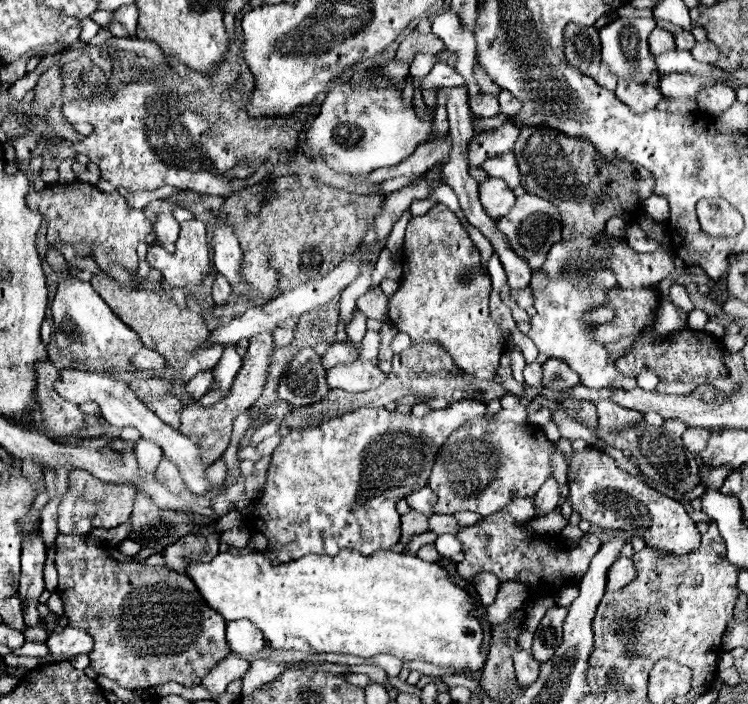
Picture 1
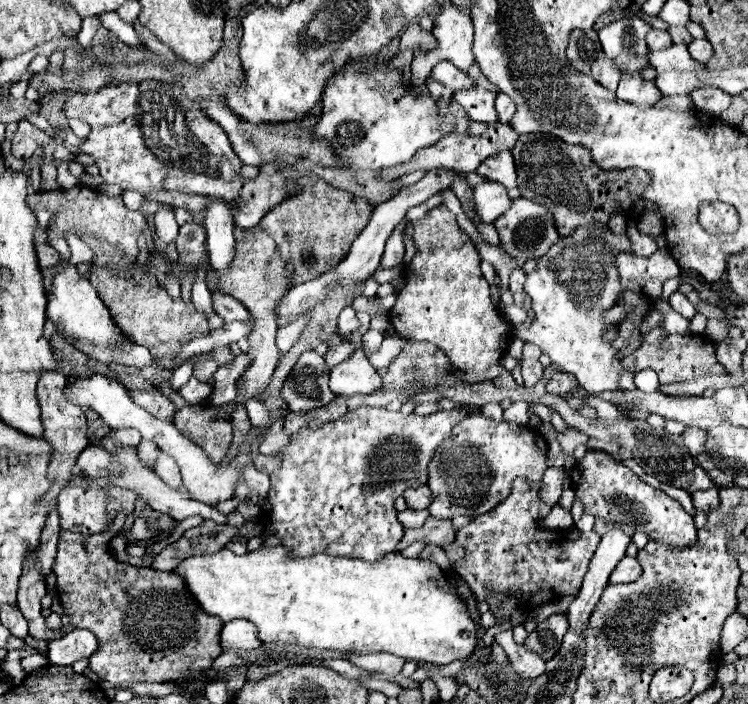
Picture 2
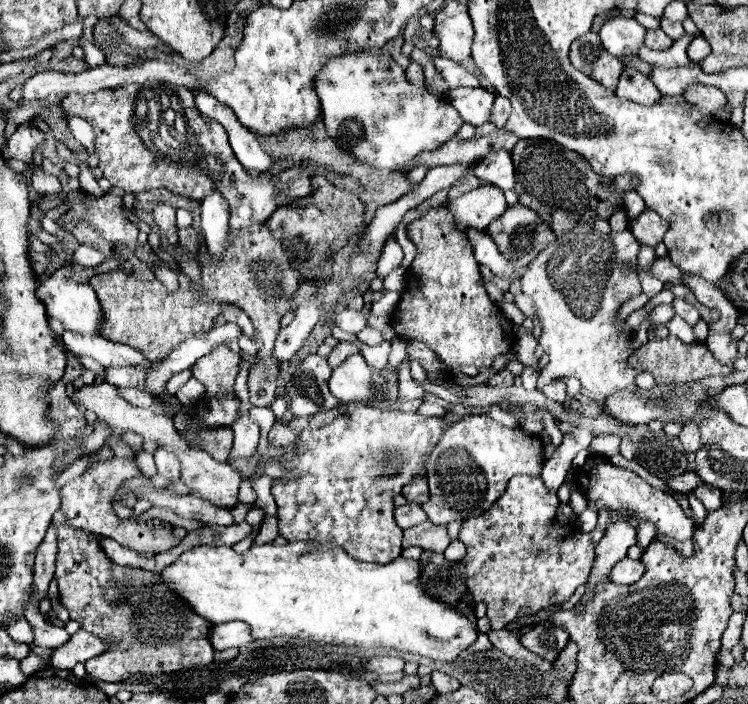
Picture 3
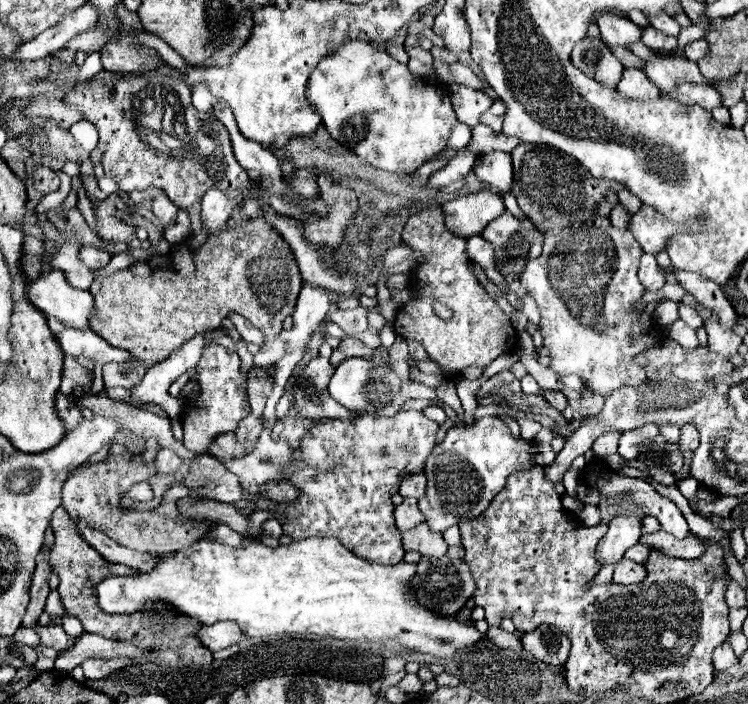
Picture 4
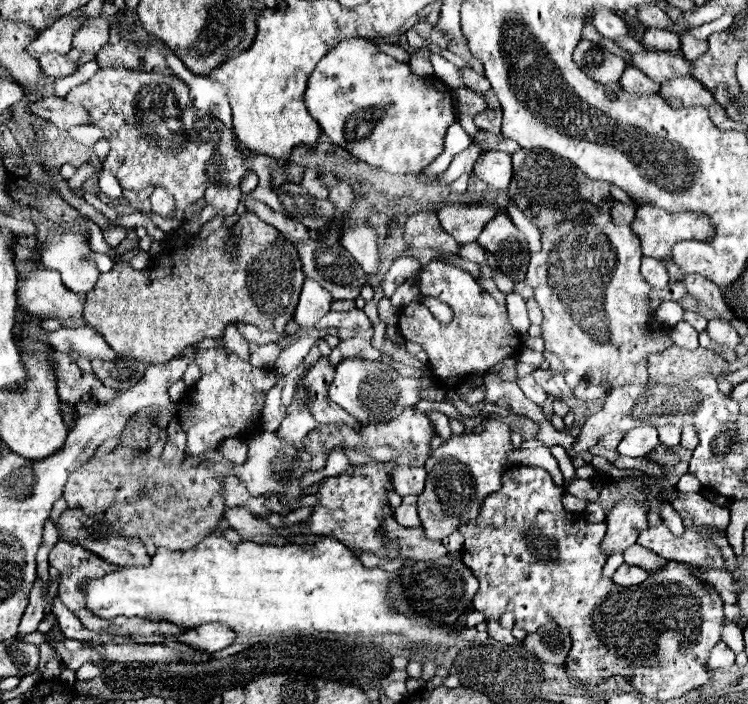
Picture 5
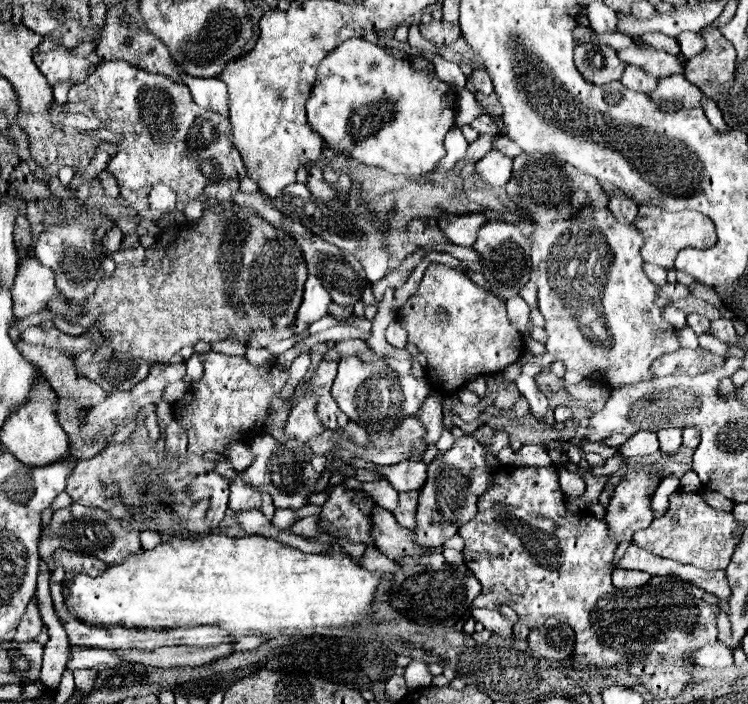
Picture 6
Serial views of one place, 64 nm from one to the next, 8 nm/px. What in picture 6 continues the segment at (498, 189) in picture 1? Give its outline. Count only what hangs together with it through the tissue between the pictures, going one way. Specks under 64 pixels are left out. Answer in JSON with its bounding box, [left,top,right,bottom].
[438,214,486,246]

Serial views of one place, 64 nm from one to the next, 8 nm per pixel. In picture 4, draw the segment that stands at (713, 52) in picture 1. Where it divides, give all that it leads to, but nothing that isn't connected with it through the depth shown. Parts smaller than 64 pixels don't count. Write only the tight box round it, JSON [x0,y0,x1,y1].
[684,40,708,62]

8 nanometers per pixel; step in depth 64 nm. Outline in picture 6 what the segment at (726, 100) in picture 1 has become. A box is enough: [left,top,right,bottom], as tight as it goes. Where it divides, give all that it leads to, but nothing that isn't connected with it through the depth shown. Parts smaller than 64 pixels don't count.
[648,74,704,112]

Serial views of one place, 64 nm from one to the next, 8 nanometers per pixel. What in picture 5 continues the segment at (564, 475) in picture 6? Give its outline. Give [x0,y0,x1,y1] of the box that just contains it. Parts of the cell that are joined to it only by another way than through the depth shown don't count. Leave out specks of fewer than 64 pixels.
[564,478,598,502]

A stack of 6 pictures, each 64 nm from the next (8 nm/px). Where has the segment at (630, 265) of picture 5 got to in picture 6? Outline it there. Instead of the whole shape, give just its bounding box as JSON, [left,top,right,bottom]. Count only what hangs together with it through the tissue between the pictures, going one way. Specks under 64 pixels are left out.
[530,204,680,386]

